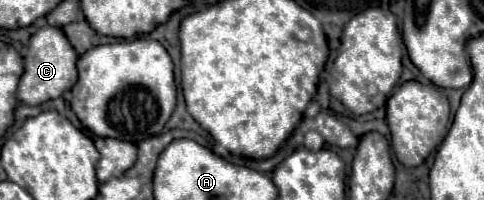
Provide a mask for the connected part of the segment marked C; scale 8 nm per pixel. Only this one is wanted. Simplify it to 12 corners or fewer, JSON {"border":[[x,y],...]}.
{"border":[[60,28],[30,38],[18,98],[28,106],[76,84],[78,54]]}

